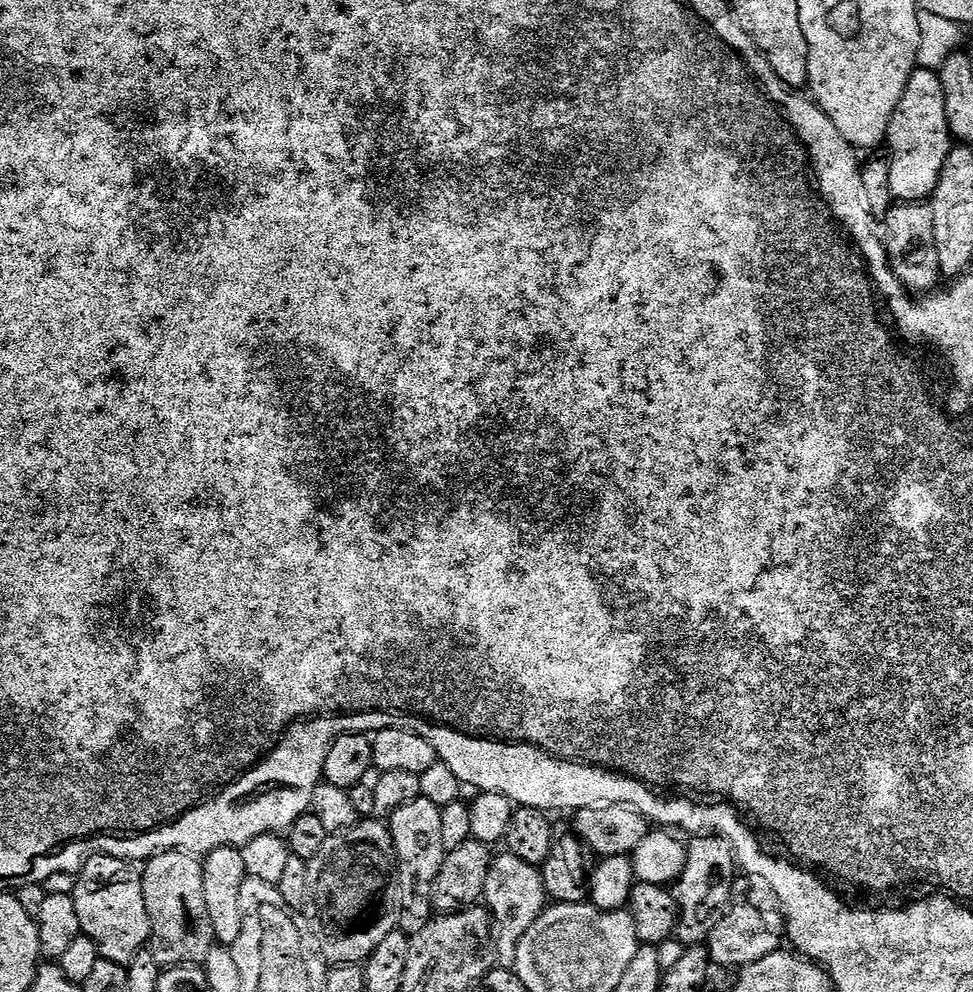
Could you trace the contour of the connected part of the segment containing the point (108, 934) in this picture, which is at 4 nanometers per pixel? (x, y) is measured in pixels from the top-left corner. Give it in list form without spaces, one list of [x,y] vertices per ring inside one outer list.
[[[95,856],[85,862],[75,880],[70,894],[78,910],[81,933],[98,946],[100,959],[127,966],[134,954],[145,951],[152,939],[150,914],[146,910],[142,876],[137,865],[113,856]]]

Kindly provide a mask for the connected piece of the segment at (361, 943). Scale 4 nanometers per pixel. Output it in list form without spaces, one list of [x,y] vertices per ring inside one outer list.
[[[376,818],[361,819],[350,830],[329,834],[322,850],[308,861],[308,898],[316,907],[314,940],[329,965],[363,965],[382,946],[386,934],[397,931],[397,871],[392,832]]]

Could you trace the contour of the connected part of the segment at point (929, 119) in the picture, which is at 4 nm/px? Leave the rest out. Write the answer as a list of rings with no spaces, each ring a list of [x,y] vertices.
[[[917,67],[910,74],[910,82],[906,82],[906,90],[890,118],[887,151],[890,153],[890,190],[893,197],[900,202],[924,202],[931,197],[938,186],[938,178],[942,174],[942,166],[946,166],[946,158],[954,147],[952,131],[946,122],[946,98],[942,94],[942,82],[939,71]]]

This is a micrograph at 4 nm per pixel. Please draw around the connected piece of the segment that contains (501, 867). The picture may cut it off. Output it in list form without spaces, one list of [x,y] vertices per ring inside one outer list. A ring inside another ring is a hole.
[[[511,854],[503,855],[497,855],[492,861],[482,900],[494,921],[494,952],[498,957],[499,967],[512,970],[516,967],[518,942],[545,910],[546,893],[544,877],[537,865],[522,862],[522,858]]]

